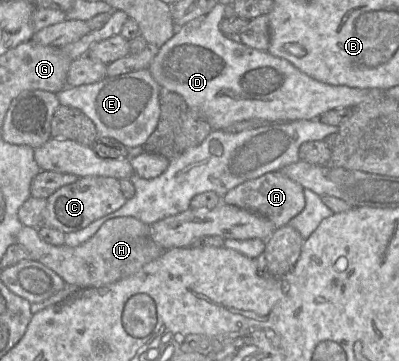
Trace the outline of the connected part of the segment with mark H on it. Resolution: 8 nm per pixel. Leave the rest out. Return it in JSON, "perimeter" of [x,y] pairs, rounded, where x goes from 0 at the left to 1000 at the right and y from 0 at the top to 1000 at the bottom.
{"perimeter":[[[293,601],[266,612],[223,665],[193,684],[120,676],[100,657],[95,632],[65,626],[58,626],[43,648],[40,673],[68,690],[78,720],[103,726],[145,759],[168,789],[193,795],[193,801],[253,795],[288,784],[346,753],[361,734],[393,717],[414,695],[378,659],[376,629],[333,601]]]}

